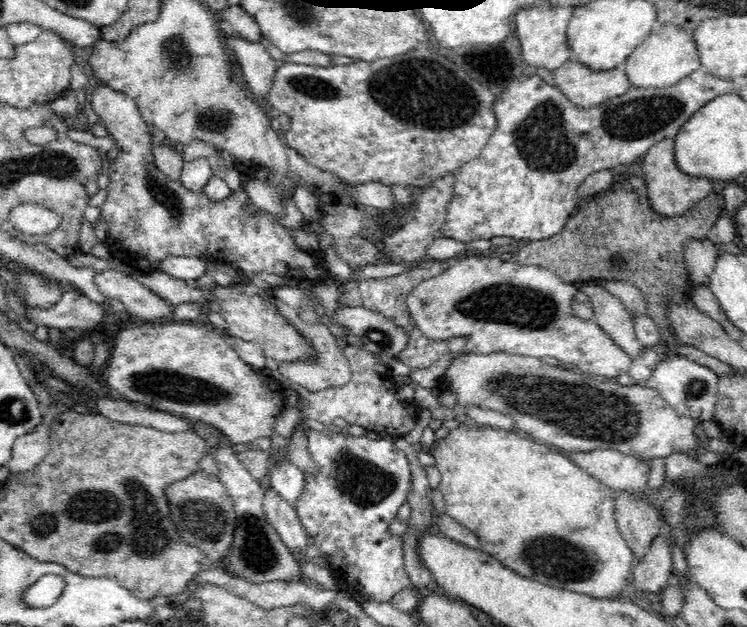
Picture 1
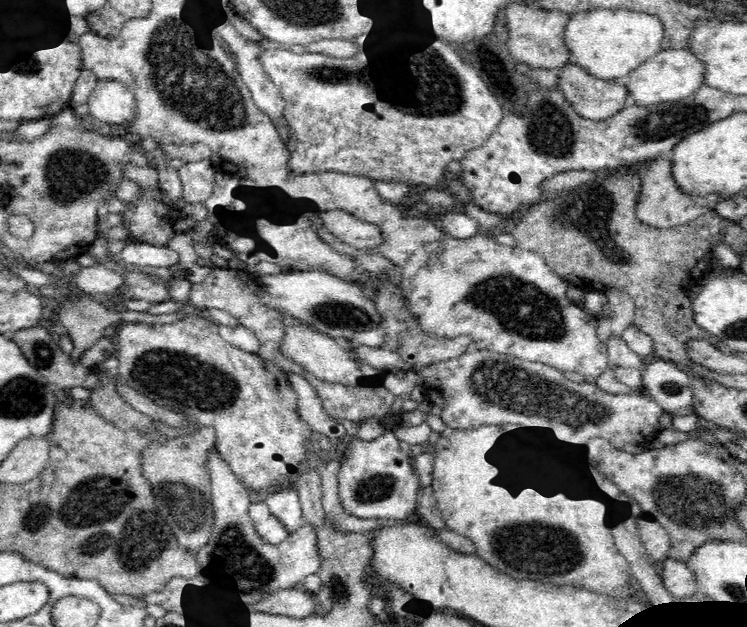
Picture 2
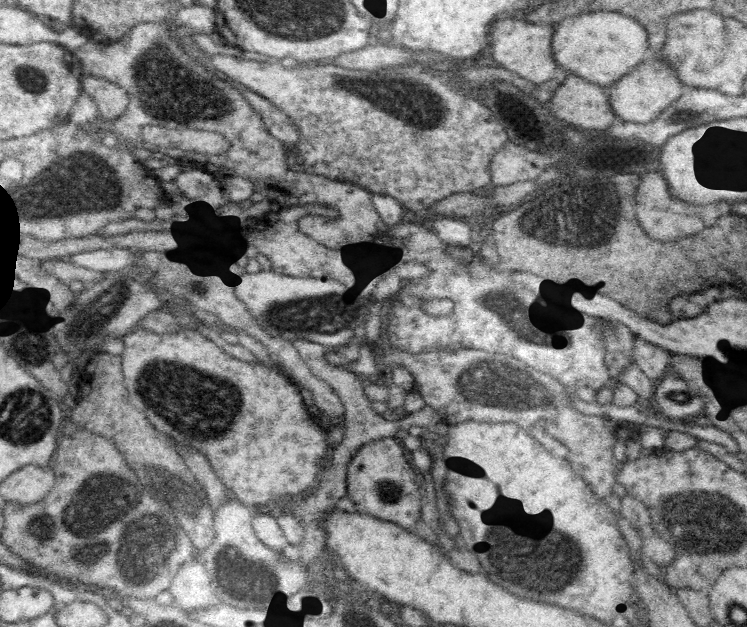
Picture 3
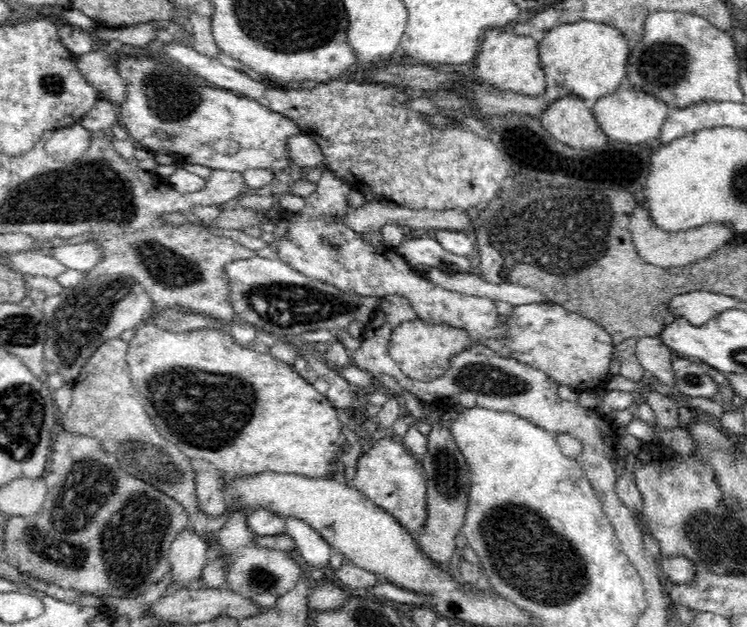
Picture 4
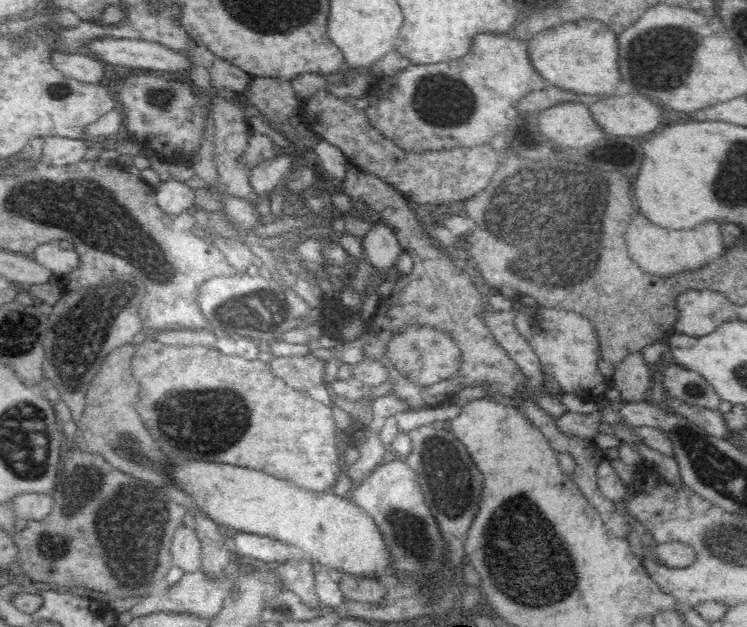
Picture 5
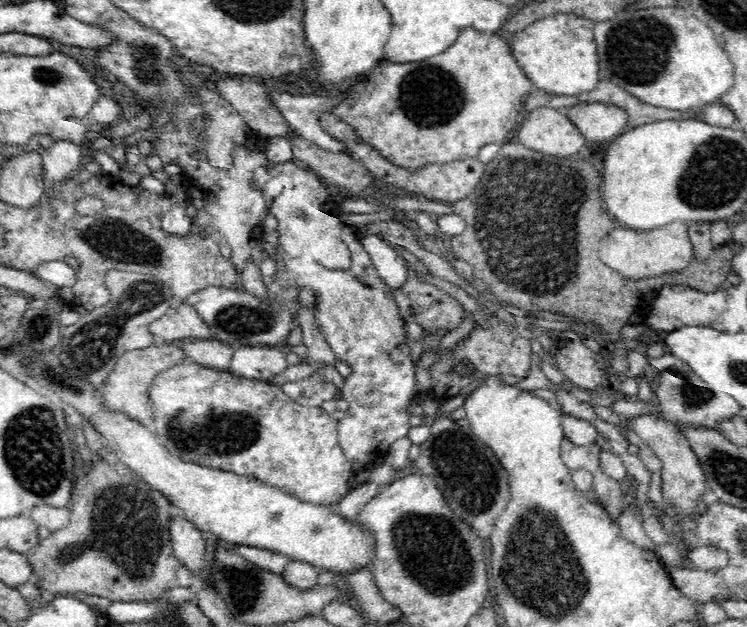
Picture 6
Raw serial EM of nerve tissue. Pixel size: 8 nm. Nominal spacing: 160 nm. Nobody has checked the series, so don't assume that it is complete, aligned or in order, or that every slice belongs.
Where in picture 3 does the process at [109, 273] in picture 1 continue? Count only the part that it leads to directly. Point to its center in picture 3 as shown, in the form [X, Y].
[65, 270]

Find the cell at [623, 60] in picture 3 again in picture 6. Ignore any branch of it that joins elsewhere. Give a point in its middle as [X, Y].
[560, 55]

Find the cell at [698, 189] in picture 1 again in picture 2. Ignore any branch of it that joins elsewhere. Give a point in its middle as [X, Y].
[660, 205]

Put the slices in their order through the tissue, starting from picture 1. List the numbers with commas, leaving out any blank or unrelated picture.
1, 2, 3, 4, 5, 6

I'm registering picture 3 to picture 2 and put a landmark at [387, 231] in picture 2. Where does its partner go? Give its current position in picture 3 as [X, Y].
[384, 237]

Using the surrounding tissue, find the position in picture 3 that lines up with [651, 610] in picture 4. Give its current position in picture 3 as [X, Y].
[639, 595]

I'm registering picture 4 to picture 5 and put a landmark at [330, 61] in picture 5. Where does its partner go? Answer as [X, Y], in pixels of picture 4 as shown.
[336, 73]

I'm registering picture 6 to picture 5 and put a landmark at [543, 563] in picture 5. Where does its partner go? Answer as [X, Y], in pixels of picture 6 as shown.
[556, 562]

